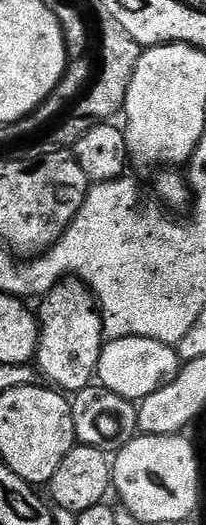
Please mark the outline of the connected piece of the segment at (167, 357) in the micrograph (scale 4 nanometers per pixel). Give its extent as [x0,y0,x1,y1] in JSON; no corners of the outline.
[96,337,182,403]

